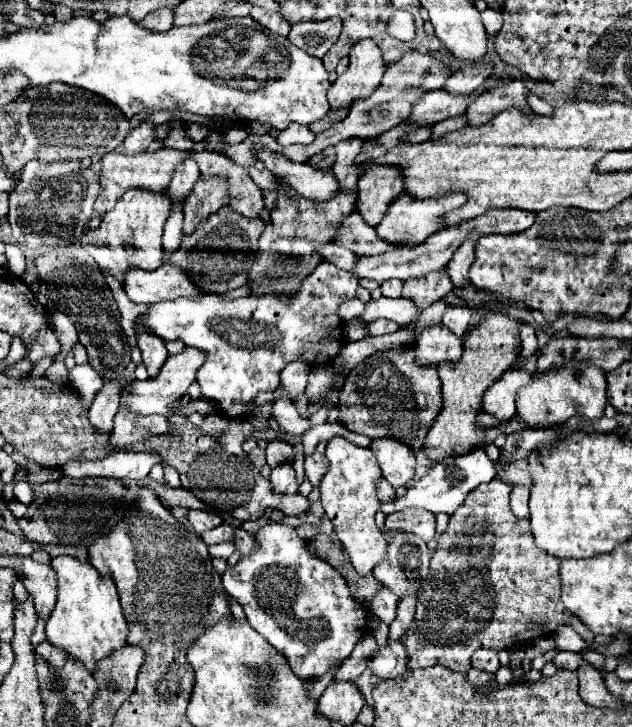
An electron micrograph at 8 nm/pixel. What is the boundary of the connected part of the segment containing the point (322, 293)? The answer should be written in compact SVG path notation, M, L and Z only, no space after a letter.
M324 260L304 280L300 292L290 302L284 302L278 296L244 296L222 300L220 296L204 294L200 298L178 298L176 302L152 304L150 312L140 316L140 322L164 340L182 340L186 346L204 352L206 362L196 372L202 398L216 402L220 414L226 418L250 418L248 414L252 414L252 404L258 392L276 390L280 372L288 362L304 360L310 366L318 366L338 356L344 344L344 322L338 316L338 306L356 298L356 288L358 278L352 272L340 270Z

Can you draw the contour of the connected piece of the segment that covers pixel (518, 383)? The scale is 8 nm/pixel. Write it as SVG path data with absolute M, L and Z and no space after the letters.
M510 370L506 372L486 394L484 394L484 412L496 416L498 420L510 420L516 414L516 392L532 380L530 372Z

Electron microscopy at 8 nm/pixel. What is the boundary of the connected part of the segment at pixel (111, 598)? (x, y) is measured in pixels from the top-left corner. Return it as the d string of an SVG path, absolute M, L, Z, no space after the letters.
M56 556L50 566L58 574L58 602L48 618L46 638L94 674L98 660L126 646L128 622L120 608L116 586L112 578L100 578L90 562L80 562L72 556Z

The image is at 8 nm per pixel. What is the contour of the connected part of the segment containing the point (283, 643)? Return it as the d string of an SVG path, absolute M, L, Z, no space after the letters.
M266 524L256 534L258 548L242 558L236 566L226 568L222 574L224 590L234 598L246 612L250 626L262 634L278 652L282 652L296 676L302 680L312 680L324 676L332 668L340 666L344 658L350 656L356 642L368 632L368 612L358 604L348 590L346 580L328 562L312 556L306 550L306 542L298 538L296 530L286 524Z

